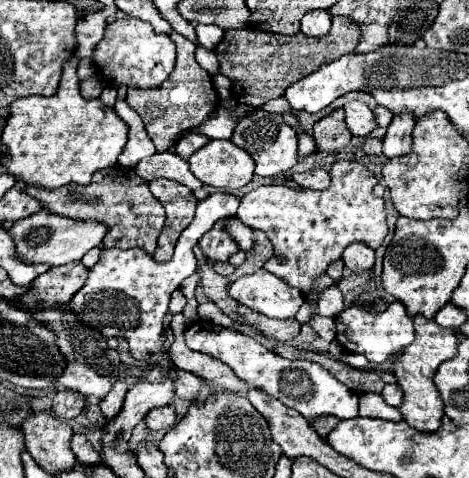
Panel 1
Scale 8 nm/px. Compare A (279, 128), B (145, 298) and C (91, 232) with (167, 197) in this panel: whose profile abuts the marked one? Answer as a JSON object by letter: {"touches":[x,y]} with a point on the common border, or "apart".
{"A":"apart","B":{"touches":[177,240]},"C":"apart"}

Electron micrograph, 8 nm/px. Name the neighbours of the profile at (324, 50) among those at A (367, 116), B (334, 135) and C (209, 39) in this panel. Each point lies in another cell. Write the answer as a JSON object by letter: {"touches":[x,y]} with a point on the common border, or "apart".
{"A":"apart","B":"apart","C":{"touches":[219,42]}}

